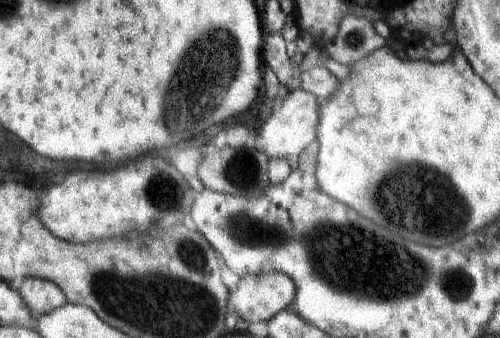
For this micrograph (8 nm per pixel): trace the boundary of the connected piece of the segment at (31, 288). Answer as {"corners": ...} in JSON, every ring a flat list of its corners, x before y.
{"corners":[[26,277,18,280,16,290,34,314,50,313,67,302,62,290,47,279]]}

